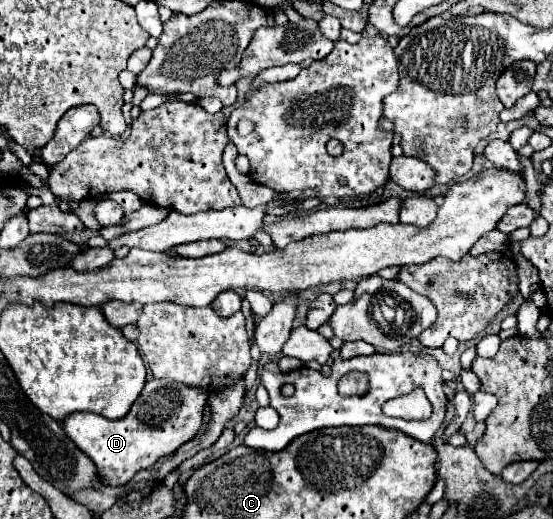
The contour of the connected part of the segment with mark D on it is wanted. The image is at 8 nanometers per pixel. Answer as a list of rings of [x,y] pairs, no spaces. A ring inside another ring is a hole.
[[[149,380],[135,400],[129,416],[117,420],[105,420],[77,412],[63,422],[67,436],[95,462],[101,482],[107,486],[125,486],[135,472],[151,468],[159,458],[173,454],[181,444],[193,440],[203,426],[203,410],[209,392],[199,386],[167,384],[163,380]]]

